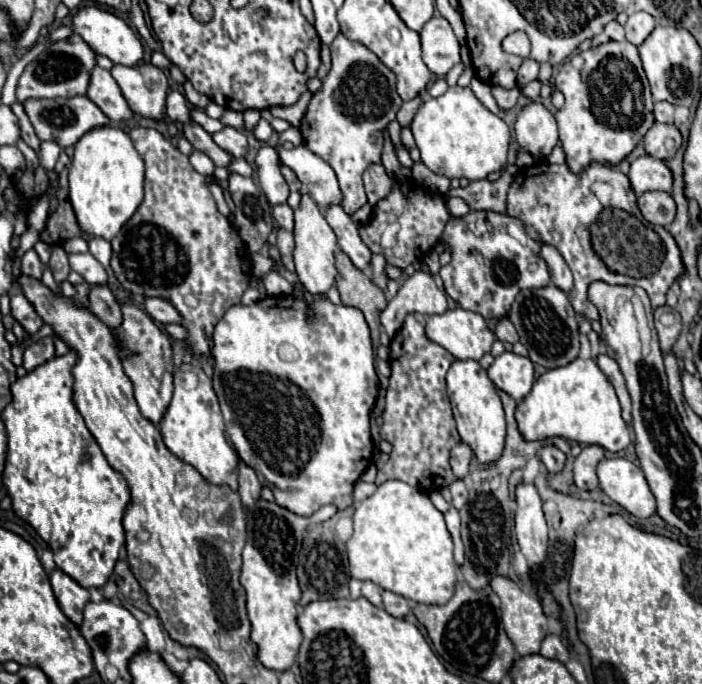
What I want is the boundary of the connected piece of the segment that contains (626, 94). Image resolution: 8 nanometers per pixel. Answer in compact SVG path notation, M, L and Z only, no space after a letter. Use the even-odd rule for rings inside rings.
M611 41L577 53L559 67L555 87L565 95L565 105L555 119L573 173L581 173L593 161L605 165L623 161L655 123L649 81L637 49L627 41Z

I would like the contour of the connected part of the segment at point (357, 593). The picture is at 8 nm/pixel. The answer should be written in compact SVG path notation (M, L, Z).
M351 579L351 597L365 597L373 605L381 607L381 587L373 581L359 581Z

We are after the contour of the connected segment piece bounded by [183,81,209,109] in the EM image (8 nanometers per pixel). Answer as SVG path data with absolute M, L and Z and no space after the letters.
M185 81L185 83L183 83L183 89L185 89L185 97L187 97L187 101L189 101L193 107L197 107L197 109L205 109L205 107L207 107L209 97L205 97L205 95L197 93L189 81Z

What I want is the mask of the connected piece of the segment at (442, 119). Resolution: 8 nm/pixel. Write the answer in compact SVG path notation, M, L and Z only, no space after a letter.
M453 85L441 97L425 99L411 121L411 133L421 151L421 161L433 173L449 179L485 179L507 163L509 127L475 97L471 87Z

